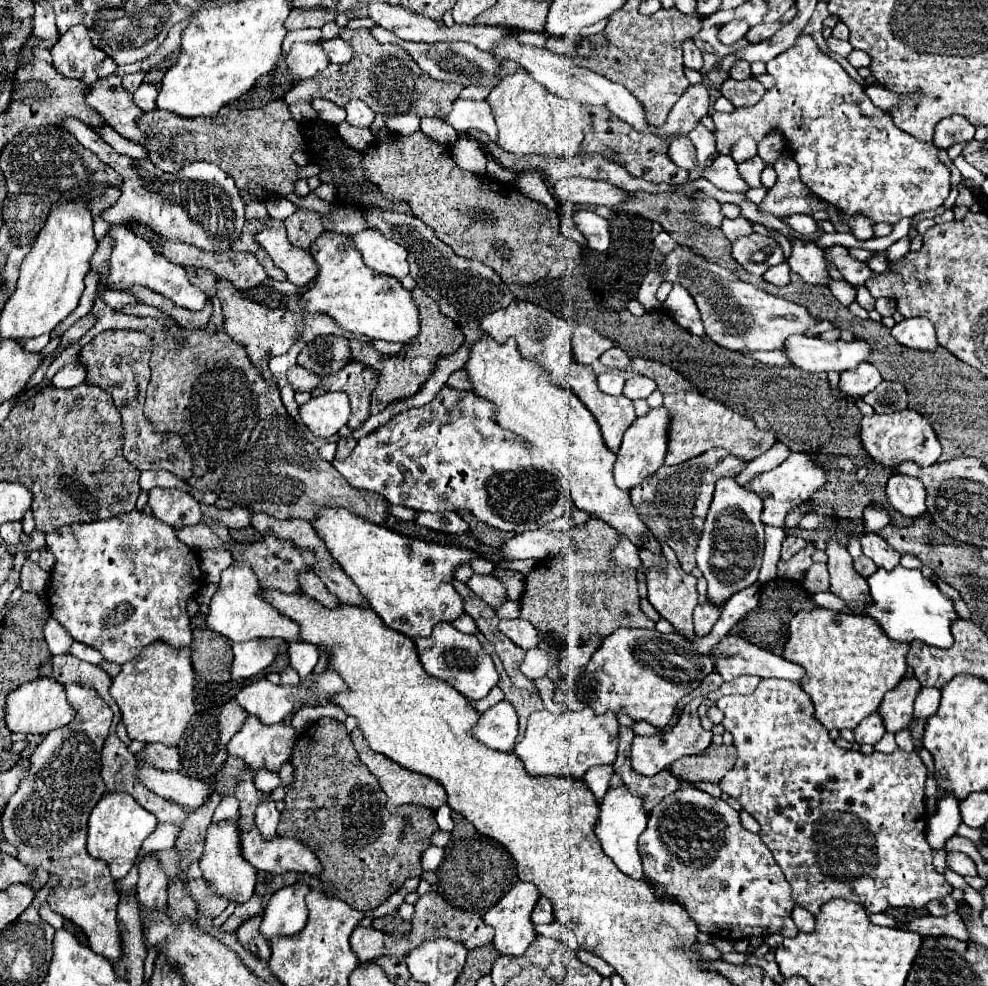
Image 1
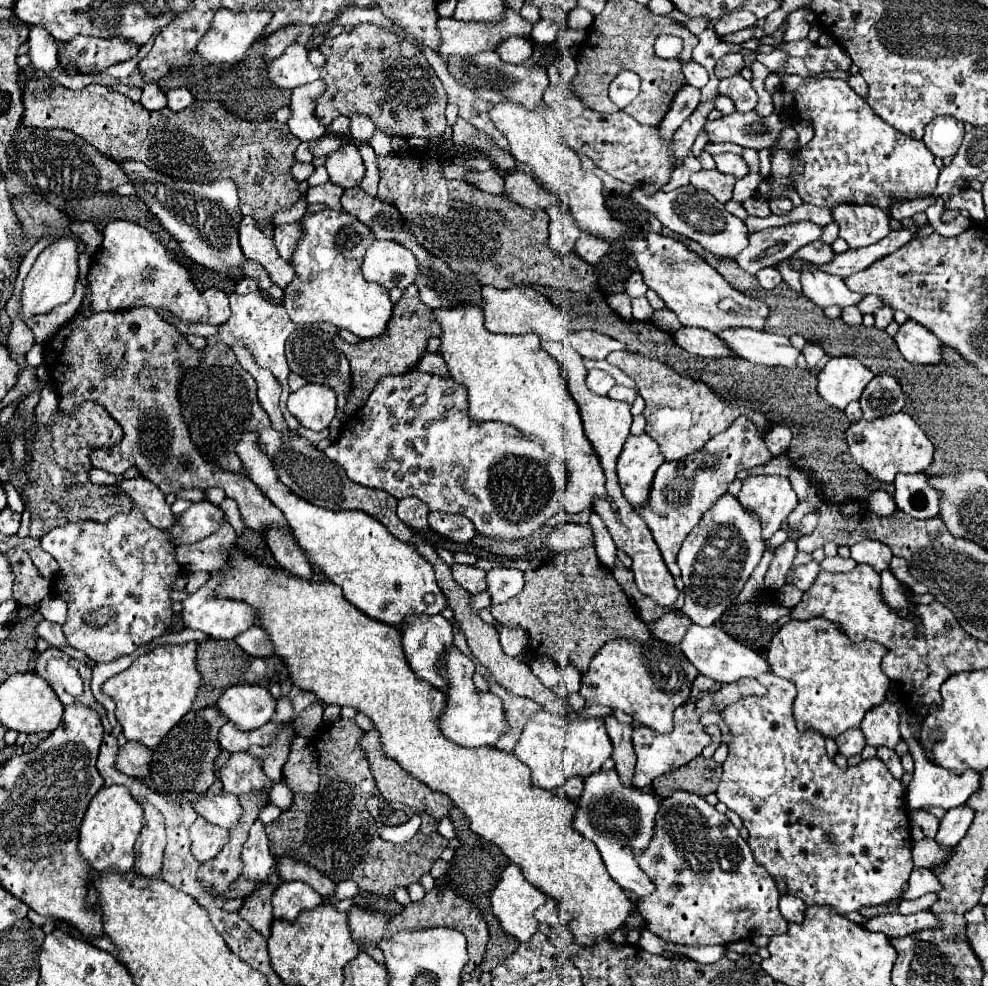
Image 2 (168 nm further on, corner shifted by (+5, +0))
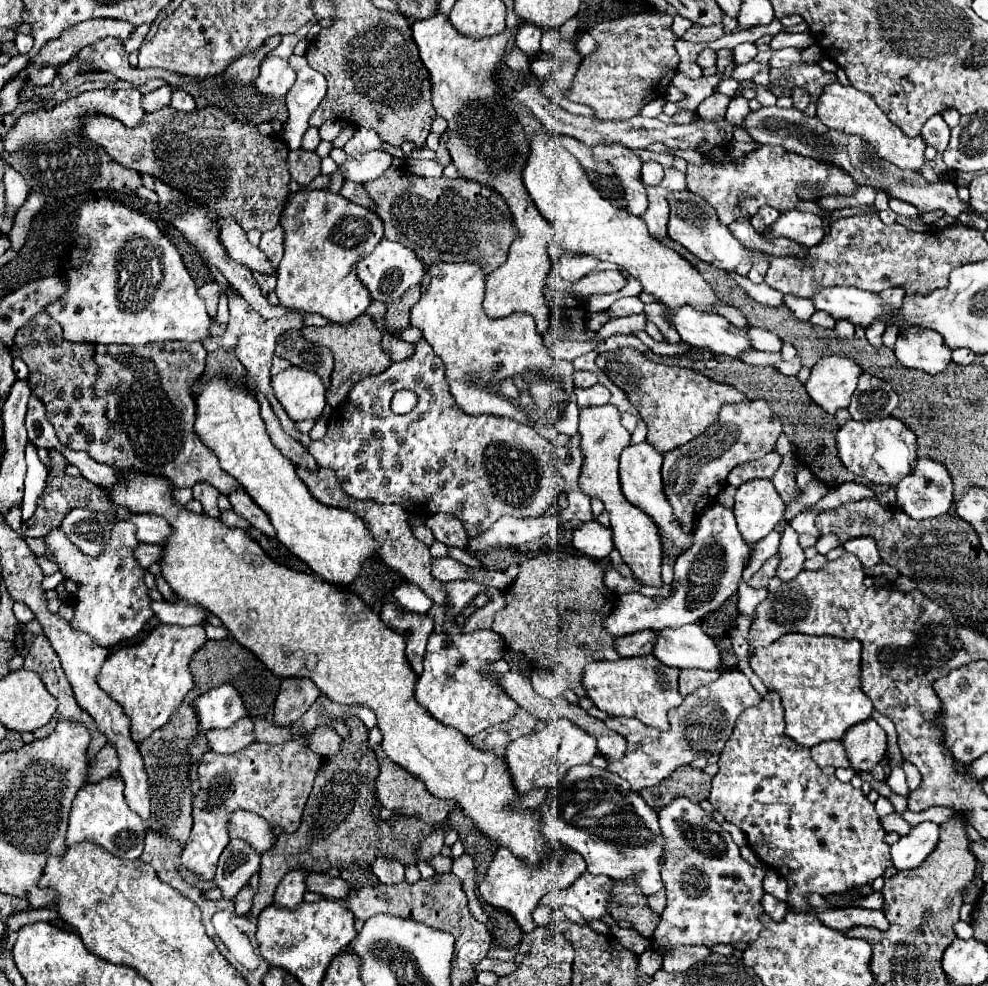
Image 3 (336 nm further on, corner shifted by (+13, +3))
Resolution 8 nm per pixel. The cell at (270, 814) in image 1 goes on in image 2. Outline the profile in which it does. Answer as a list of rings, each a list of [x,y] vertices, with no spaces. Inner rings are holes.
[[[255,820],[249,830],[249,838],[241,850],[241,862],[243,862],[241,870],[243,878],[253,882],[269,880],[275,866],[275,858],[269,852],[269,840],[261,820]]]

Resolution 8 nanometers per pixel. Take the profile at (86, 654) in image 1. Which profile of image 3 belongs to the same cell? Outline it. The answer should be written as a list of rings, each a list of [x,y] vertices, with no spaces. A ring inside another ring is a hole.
[[[15,603],[13,605],[13,613],[15,613],[17,621],[23,623],[23,625],[29,623],[29,621],[35,621],[35,613],[27,605],[23,605],[23,603]]]

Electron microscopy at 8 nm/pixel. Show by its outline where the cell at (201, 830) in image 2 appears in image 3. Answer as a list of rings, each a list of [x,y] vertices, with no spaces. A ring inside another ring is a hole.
[[[293,737],[281,745],[253,743],[229,755],[205,753],[199,763],[201,789],[193,799],[191,839],[183,849],[181,865],[205,881],[214,879],[219,857],[229,843],[227,819],[235,809],[249,809],[287,833],[297,831],[319,767],[321,757],[315,755],[301,737]]]

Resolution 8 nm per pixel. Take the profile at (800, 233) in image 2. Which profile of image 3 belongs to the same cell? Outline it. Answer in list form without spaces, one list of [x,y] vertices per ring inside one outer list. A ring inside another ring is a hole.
[[[787,211],[787,213],[781,213],[781,217],[771,227],[767,227],[761,235],[767,239],[787,237],[801,245],[813,247],[825,237],[825,227],[823,227],[823,219],[819,215]]]

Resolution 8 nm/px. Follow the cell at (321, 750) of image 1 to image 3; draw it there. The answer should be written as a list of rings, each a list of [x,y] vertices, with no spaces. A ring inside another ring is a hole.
[[[345,719],[349,735],[341,741],[337,755],[329,755],[319,769],[313,791],[307,799],[301,825],[295,833],[281,833],[275,837],[275,843],[269,851],[261,855],[259,871],[259,891],[253,899],[249,915],[257,917],[265,907],[273,903],[275,887],[281,877],[293,869],[327,873],[329,869],[353,869],[353,867],[373,867],[375,859],[395,859],[403,865],[419,863],[419,847],[425,837],[429,837],[435,827],[417,819],[417,817],[397,817],[397,823],[391,823],[393,831],[385,831],[383,825],[377,825],[371,809],[375,807],[375,777],[379,765],[375,753],[367,745],[367,727],[361,719]]]

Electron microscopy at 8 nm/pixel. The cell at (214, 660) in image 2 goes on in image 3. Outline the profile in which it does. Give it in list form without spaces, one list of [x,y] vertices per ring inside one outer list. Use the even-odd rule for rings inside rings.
[[[225,637],[221,641],[207,641],[205,645],[201,645],[193,653],[189,669],[193,673],[195,687],[185,697],[187,703],[193,703],[201,693],[207,693],[209,689],[213,689],[217,685],[233,683],[233,687],[241,695],[245,695],[245,701],[249,701],[249,715],[255,719],[255,717],[263,717],[269,713],[269,709],[273,707],[275,697],[279,693],[281,679],[277,679],[263,663],[259,663],[259,659],[249,649],[239,645],[237,639],[233,639],[233,637]]]

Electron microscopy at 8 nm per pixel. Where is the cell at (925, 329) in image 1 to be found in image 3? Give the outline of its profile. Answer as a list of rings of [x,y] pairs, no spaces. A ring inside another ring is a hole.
[[[915,327],[899,331],[895,355],[905,367],[925,373],[941,373],[951,361],[951,349],[937,331]]]

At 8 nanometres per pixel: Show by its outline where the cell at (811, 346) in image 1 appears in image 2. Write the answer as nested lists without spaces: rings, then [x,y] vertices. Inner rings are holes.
[[[727,328],[717,334],[735,356],[753,364],[765,366],[795,366],[799,350],[795,350],[789,338],[755,328]]]

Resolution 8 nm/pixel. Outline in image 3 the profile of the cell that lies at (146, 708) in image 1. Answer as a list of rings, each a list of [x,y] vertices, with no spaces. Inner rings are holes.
[[[159,625],[151,635],[139,645],[125,647],[115,651],[103,663],[97,685],[117,701],[125,715],[131,719],[131,739],[141,743],[155,729],[165,725],[169,717],[183,703],[185,695],[193,689],[193,675],[189,673],[191,655],[205,643],[203,627],[177,627],[177,625]]]

